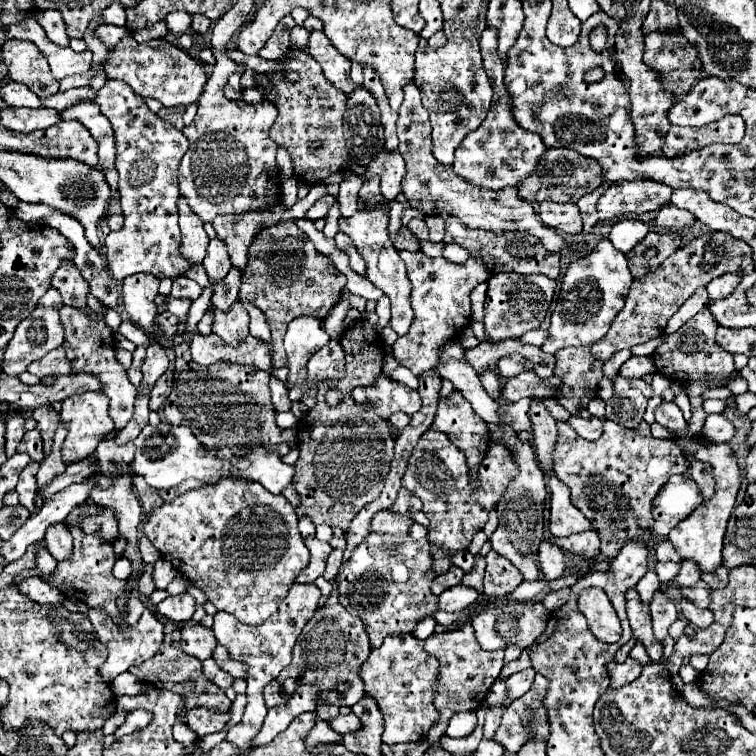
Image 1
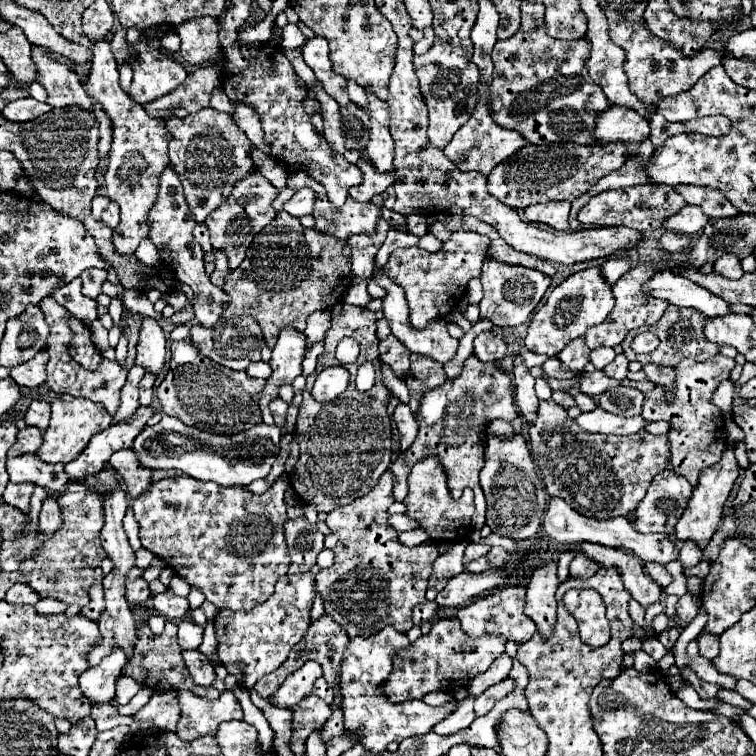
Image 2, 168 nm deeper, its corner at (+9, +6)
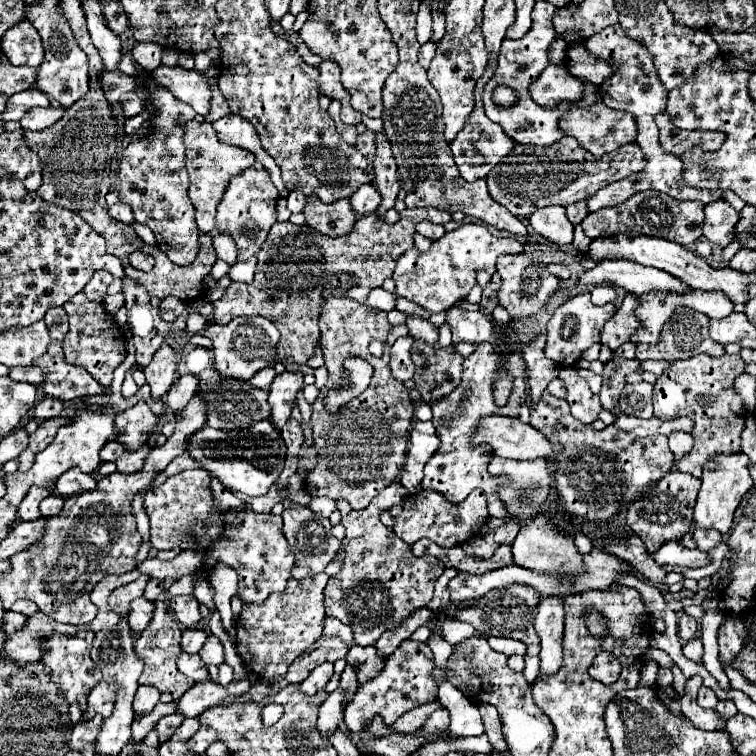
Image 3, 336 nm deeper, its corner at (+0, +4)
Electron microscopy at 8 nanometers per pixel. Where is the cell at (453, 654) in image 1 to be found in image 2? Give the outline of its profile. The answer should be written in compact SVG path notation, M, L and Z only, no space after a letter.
M456 617L440 619L432 623L428 635L418 637L410 647L402 649L394 657L394 673L390 681L386 681L386 695L390 695L392 703L400 703L408 699L422 699L430 691L454 691L466 689L476 673L484 673L490 663L504 653L506 639L492 635L492 637L466 637Z

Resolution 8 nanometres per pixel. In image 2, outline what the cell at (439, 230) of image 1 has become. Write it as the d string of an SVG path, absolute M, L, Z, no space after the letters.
M390 229L386 235L385 242L375 258L376 265L383 267L394 250L397 248L416 246L419 239L420 237L414 234Z

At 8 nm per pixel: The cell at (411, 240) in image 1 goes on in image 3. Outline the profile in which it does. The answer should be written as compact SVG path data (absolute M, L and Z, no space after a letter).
M311 195L311 203L303 209L305 225L331 237L341 237L351 233L355 223L355 213L351 211L349 199L342 199L335 203L319 203L315 195Z

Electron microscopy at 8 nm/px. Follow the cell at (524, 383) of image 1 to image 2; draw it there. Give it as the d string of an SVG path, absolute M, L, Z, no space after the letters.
M550 357L550 359L542 365L542 371L544 371L544 377L546 377L546 379L576 379L576 377L578 377L576 373L566 373L556 357Z

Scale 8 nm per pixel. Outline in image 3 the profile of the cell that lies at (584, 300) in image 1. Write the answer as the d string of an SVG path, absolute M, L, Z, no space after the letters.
M589 293L571 297L567 303L563 303L555 311L551 321L547 323L545 357L549 357L551 361L555 361L561 367L571 367L573 363L577 363L577 359L581 357L581 353L585 349L589 349L593 343L601 341L601 329L613 317L613 313L615 313L615 305L613 303L597 307L597 305L591 303L591 295Z

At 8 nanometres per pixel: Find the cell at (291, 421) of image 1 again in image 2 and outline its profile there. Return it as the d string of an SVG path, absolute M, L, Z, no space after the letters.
M282 329L278 335L278 343L272 351L272 375L266 381L266 389L262 391L262 421L274 423L274 417L268 409L268 403L278 397L282 385L290 385L302 373L302 359L306 353L306 335L296 329Z

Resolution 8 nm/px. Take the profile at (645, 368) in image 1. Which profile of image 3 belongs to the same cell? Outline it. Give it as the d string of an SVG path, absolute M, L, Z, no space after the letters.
M613 357L611 361L605 363L603 371L603 387L601 387L601 405L607 411L613 411L617 405L617 399L625 387L625 375L639 371L639 361L637 359L623 359L623 357Z

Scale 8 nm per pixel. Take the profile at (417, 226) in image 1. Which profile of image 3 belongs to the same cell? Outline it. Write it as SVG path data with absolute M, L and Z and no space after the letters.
M423 221L423 223L417 225L417 233L421 233L423 237L427 237L431 241L437 241L445 235L445 227L437 225L437 223L431 223L431 221Z

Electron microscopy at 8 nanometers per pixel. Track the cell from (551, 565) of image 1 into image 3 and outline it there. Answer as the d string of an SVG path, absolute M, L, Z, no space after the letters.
M545 597L537 607L535 631L541 639L541 679L561 669L561 637L563 637L563 599Z

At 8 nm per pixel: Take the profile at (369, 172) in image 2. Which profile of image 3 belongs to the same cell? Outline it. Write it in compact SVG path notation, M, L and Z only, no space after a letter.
M363 185L355 191L355 195L351 195L349 203L355 213L365 217L365 215L371 215L375 211L375 207L379 205L379 193L375 191L373 185Z

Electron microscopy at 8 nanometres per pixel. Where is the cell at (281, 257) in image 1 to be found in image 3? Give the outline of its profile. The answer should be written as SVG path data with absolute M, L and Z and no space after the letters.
M433 207L405 209L395 225L389 225L375 215L361 217L353 231L343 237L327 237L323 233L311 231L305 225L275 223L259 251L257 275L251 283L231 283L223 297L215 301L215 323L227 325L239 315L263 315L273 321L281 333L281 343L277 345L281 363L307 363L315 355L319 343L319 303L323 303L323 283L339 271L351 271L357 275L359 283L353 289L357 301L365 301L369 291L381 287L387 277L393 275L397 259L413 249L415 225L419 221L449 223L451 213Z

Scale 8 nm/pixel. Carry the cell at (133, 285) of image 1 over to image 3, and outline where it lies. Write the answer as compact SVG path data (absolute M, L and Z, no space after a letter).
M163 345L143 373L151 387L151 397L163 399L177 377L177 353L169 345Z

